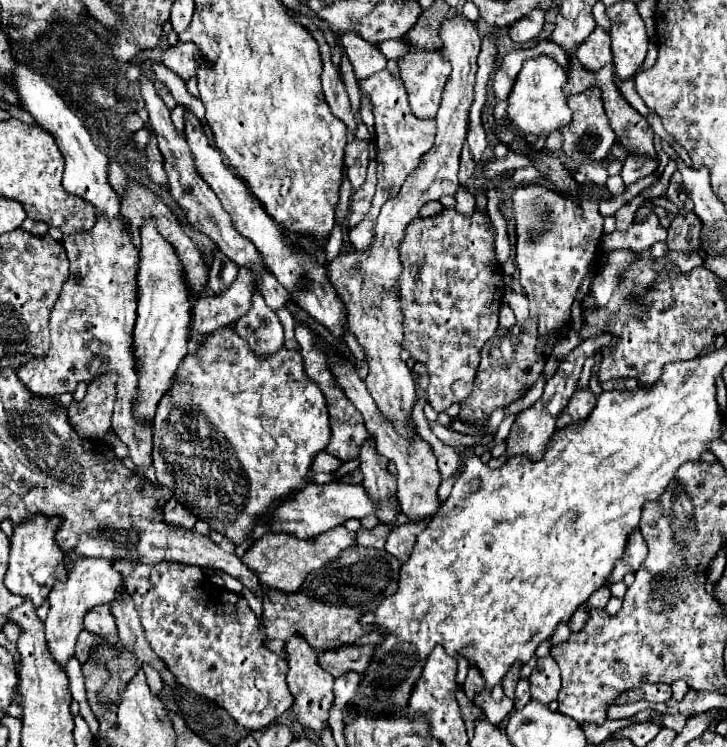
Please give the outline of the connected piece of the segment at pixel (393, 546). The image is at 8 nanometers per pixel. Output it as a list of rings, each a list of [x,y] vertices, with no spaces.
[[[411,521],[407,525],[395,527],[385,543],[385,549],[395,555],[401,563],[405,563],[409,559],[409,555],[413,553],[413,545],[417,535],[427,527],[427,521]]]

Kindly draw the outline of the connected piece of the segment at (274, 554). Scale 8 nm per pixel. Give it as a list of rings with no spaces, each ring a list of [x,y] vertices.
[[[335,527],[335,531],[327,531],[327,535],[319,535],[315,539],[299,539],[291,533],[265,533],[257,539],[247,553],[243,555],[243,563],[257,571],[263,585],[281,589],[285,593],[297,593],[311,571],[323,569],[327,563],[335,561],[337,555],[349,547],[357,545],[357,533],[347,527]]]

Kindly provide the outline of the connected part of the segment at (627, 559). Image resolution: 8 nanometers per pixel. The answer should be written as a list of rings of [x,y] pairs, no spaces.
[[[635,529],[631,533],[631,539],[627,541],[627,551],[625,551],[623,559],[619,559],[619,563],[615,563],[615,575],[611,575],[609,581],[611,583],[613,581],[623,581],[623,577],[627,573],[635,573],[643,565],[643,561],[647,559],[647,551],[649,549],[647,549],[647,543],[645,543],[641,531]]]

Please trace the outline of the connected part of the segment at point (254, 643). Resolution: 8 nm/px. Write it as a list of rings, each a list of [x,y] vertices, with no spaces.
[[[117,559],[115,569],[123,575],[127,593],[131,595],[139,611],[145,629],[145,639],[149,641],[151,649],[167,663],[169,671],[175,673],[177,681],[183,687],[211,701],[217,701],[217,705],[227,709],[227,713],[247,729],[267,727],[291,707],[293,695],[287,691],[285,683],[287,661],[265,647],[259,633],[257,617],[243,595],[211,585],[203,569],[197,565],[185,565],[177,561],[163,561],[151,565],[137,561],[133,563],[129,559]]]

